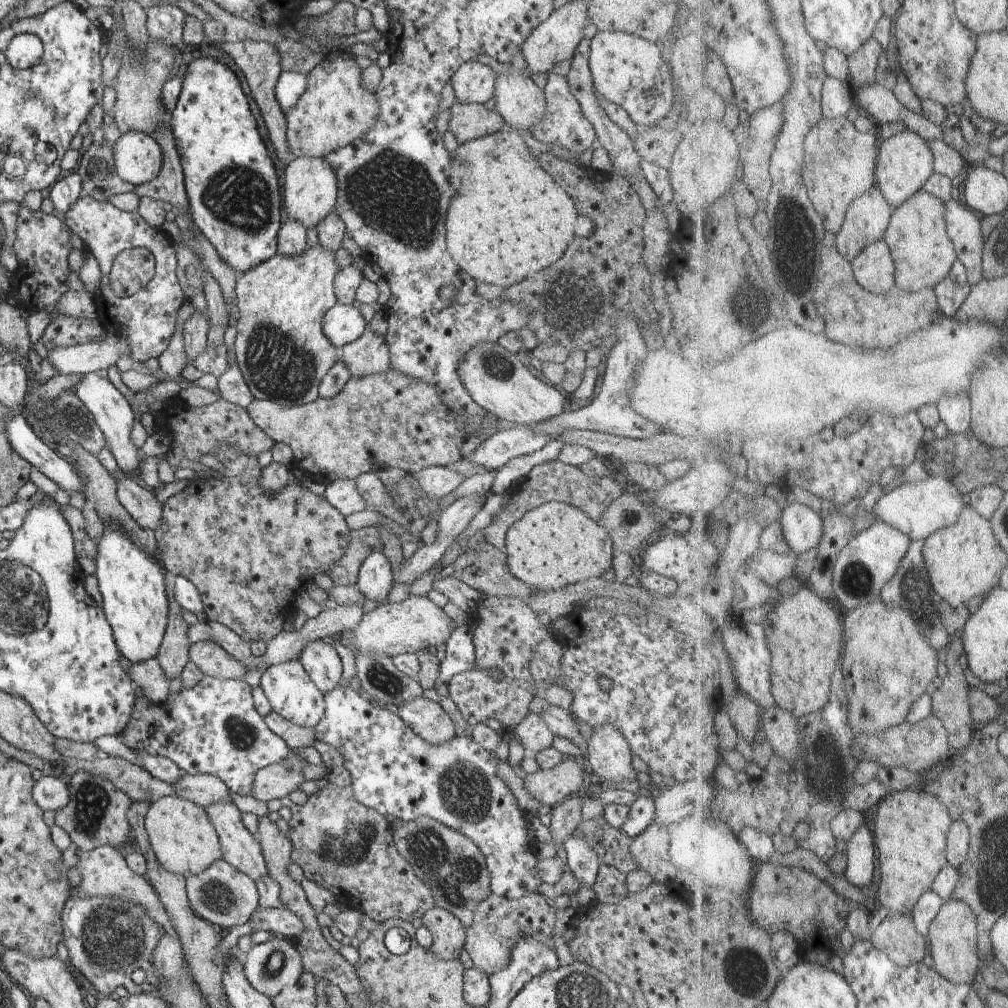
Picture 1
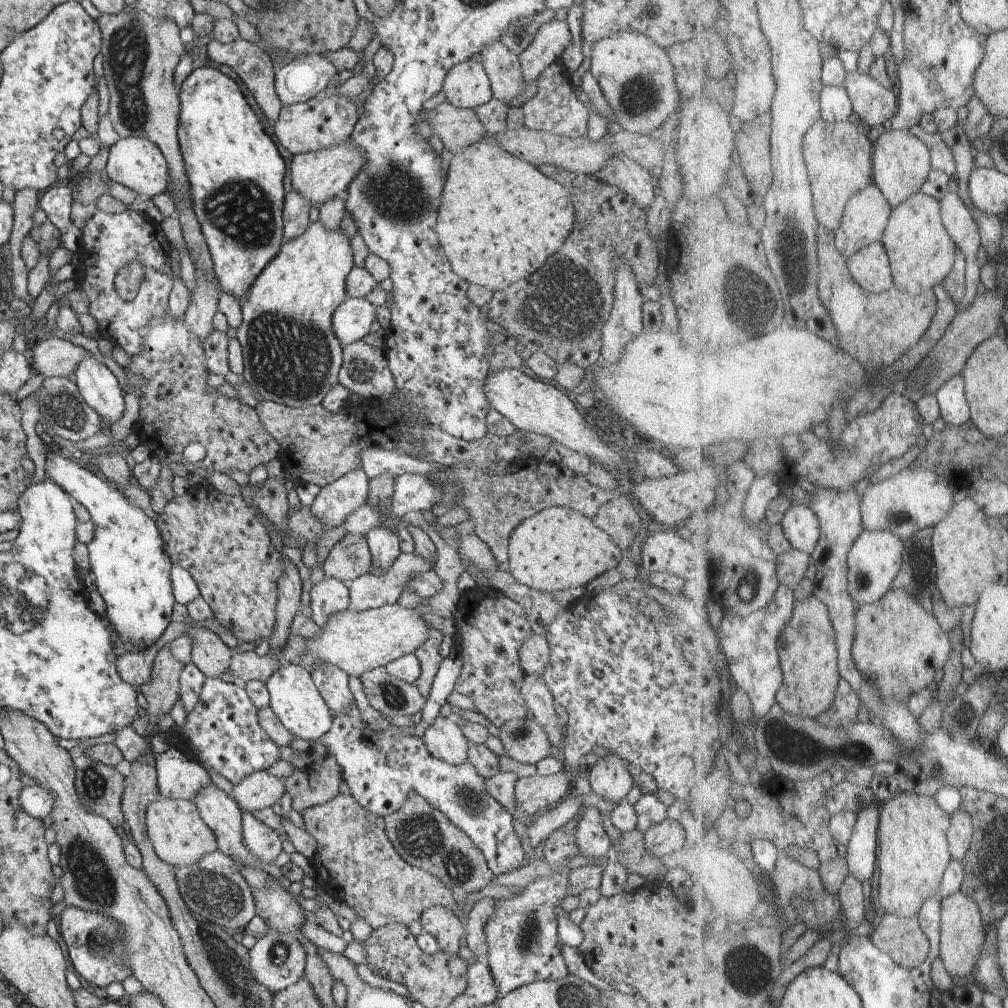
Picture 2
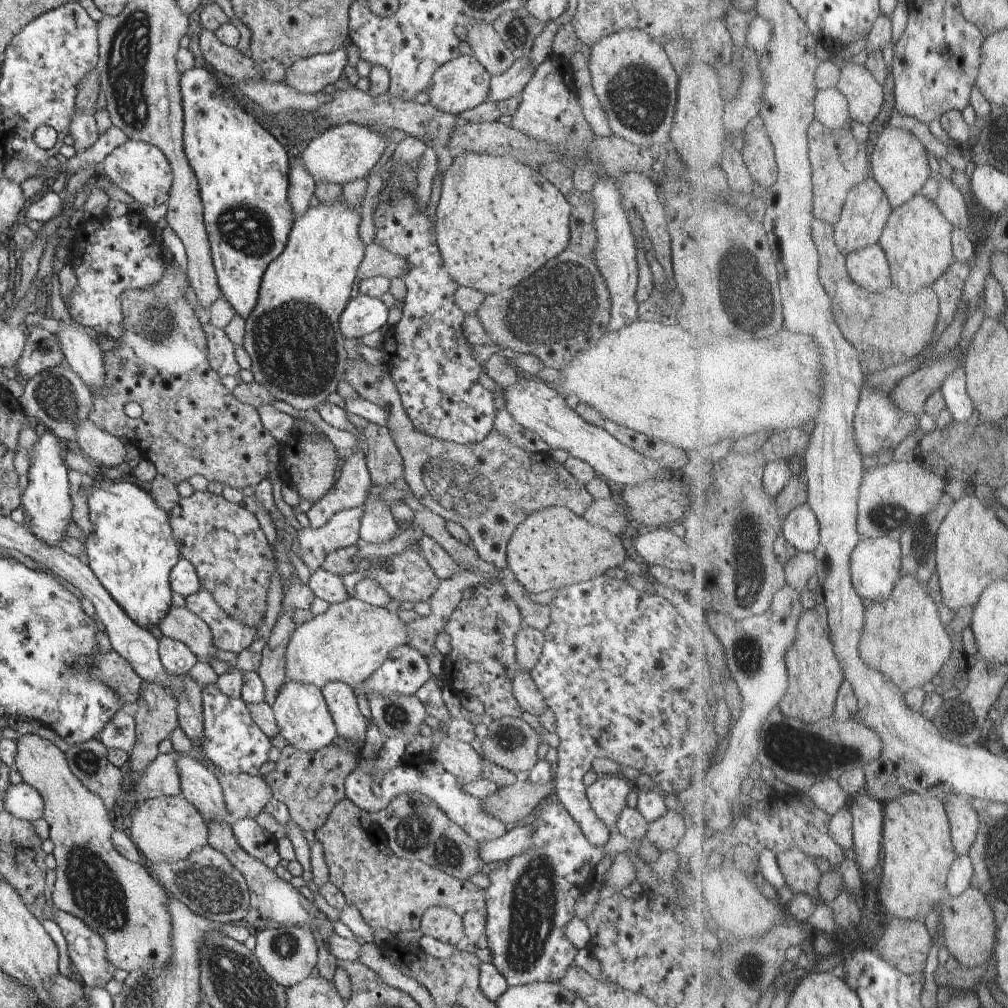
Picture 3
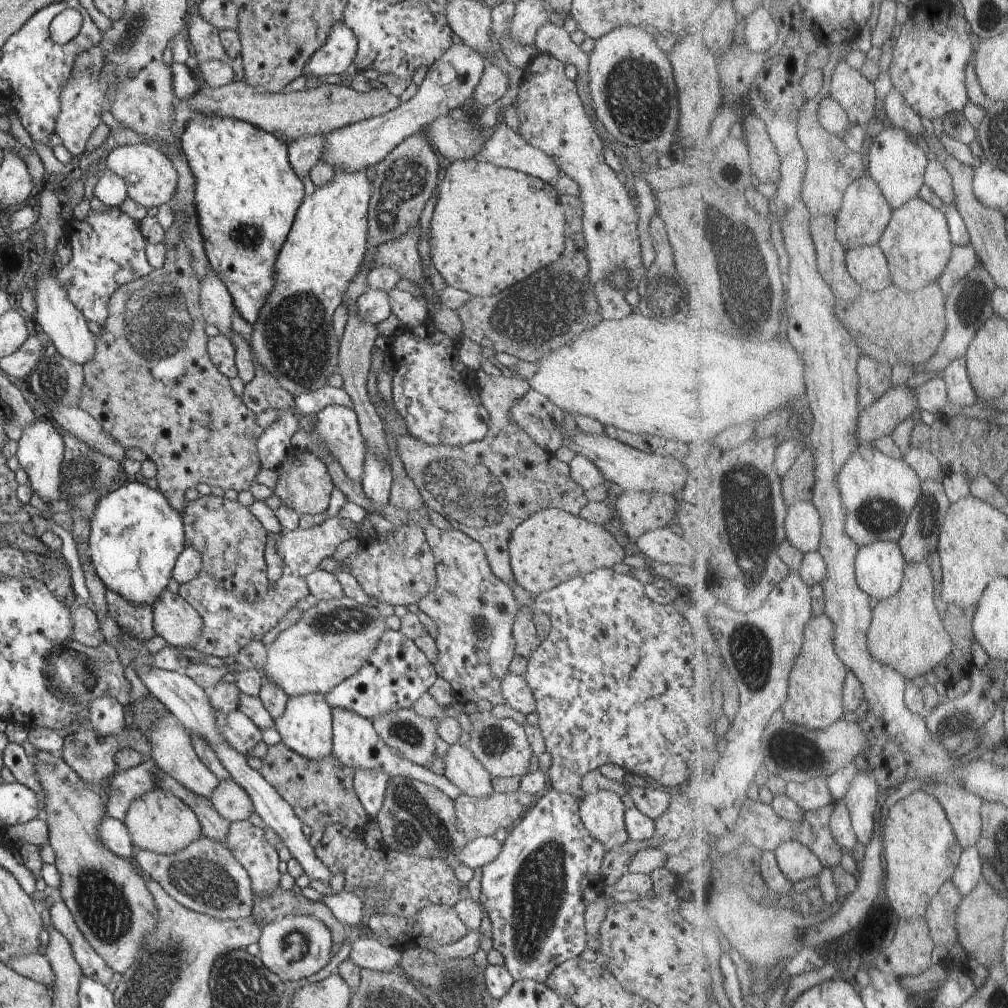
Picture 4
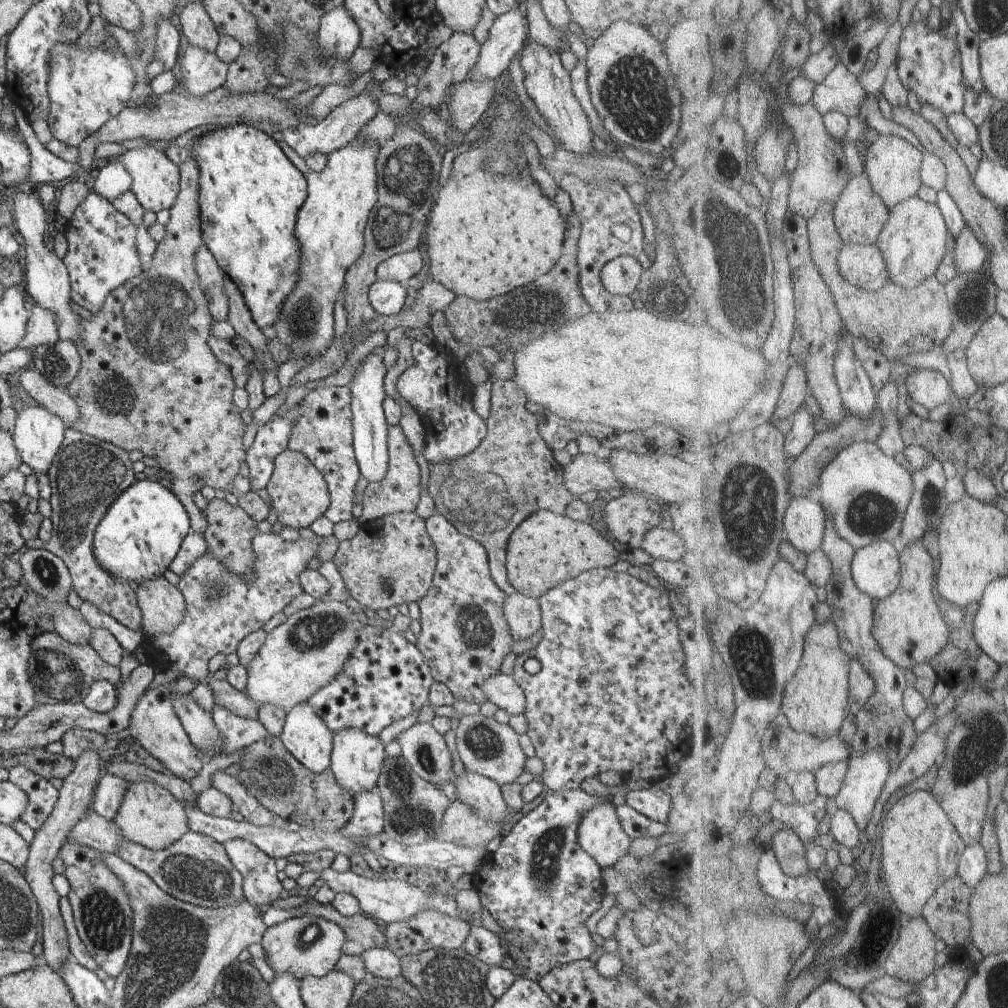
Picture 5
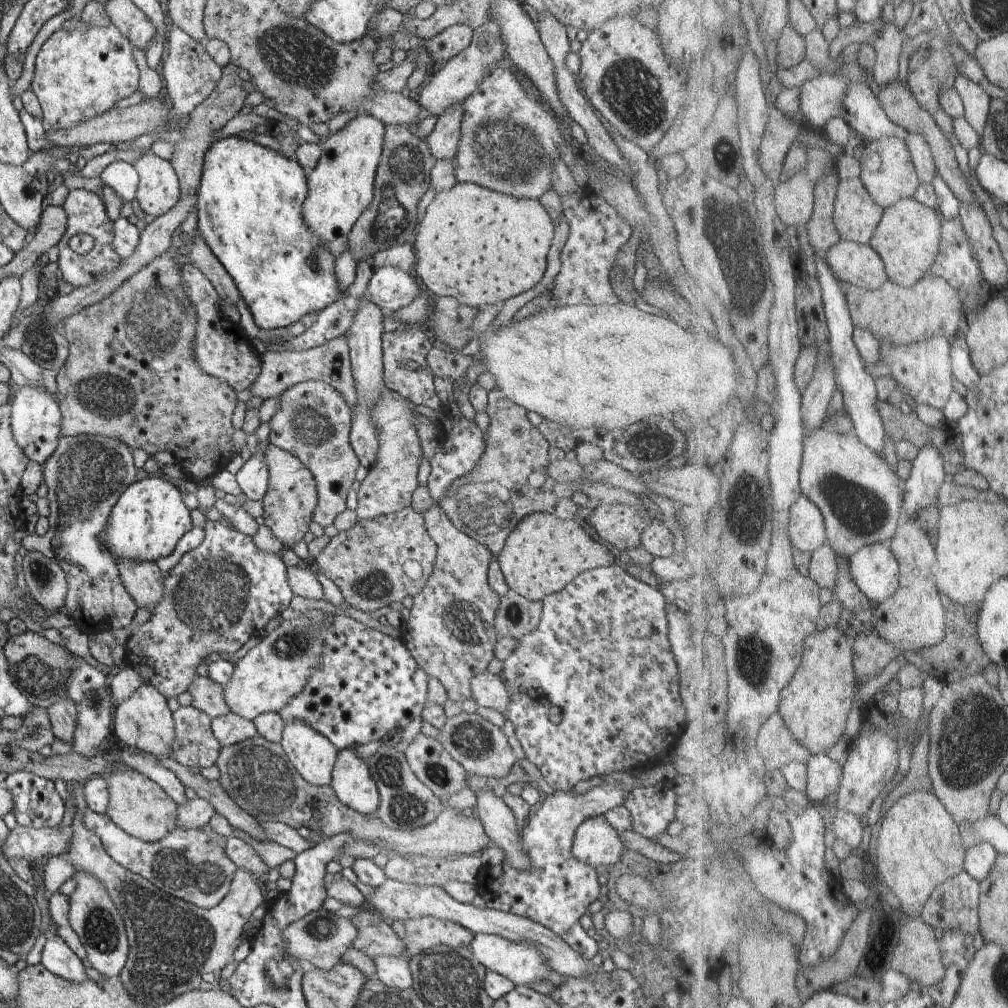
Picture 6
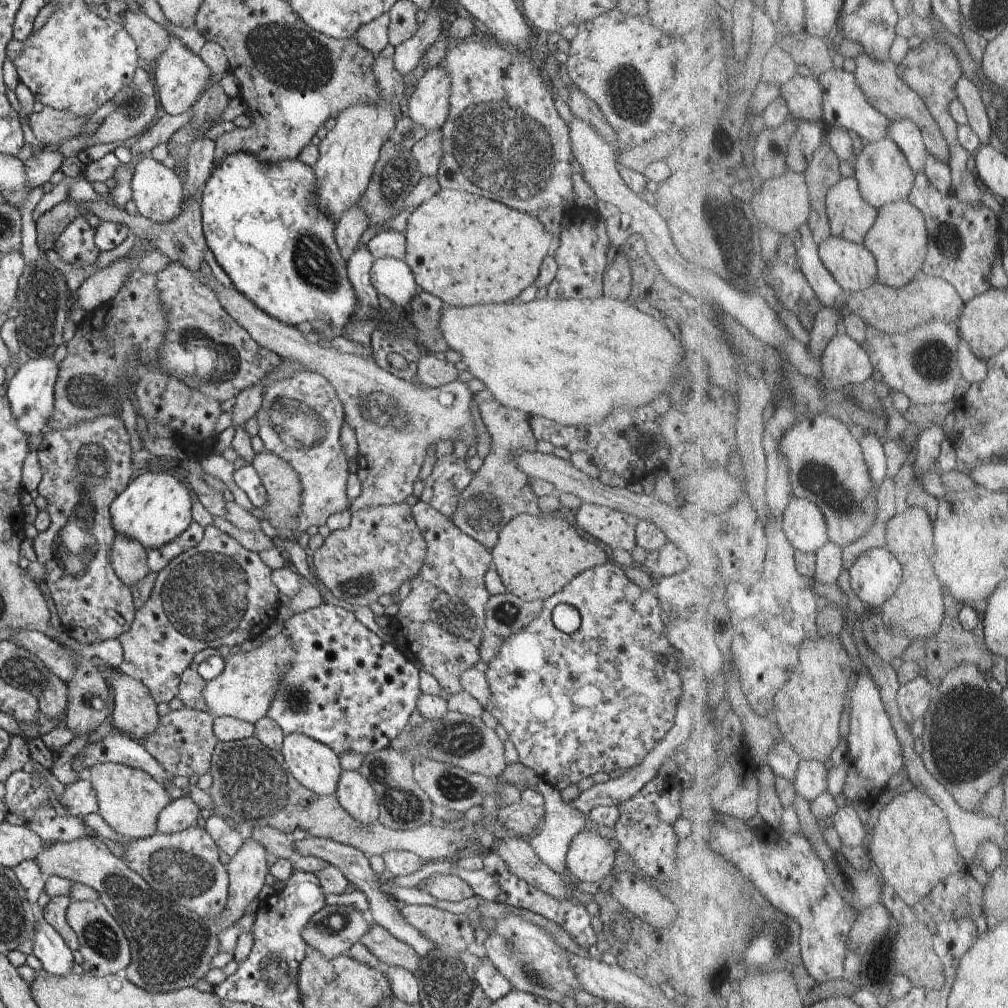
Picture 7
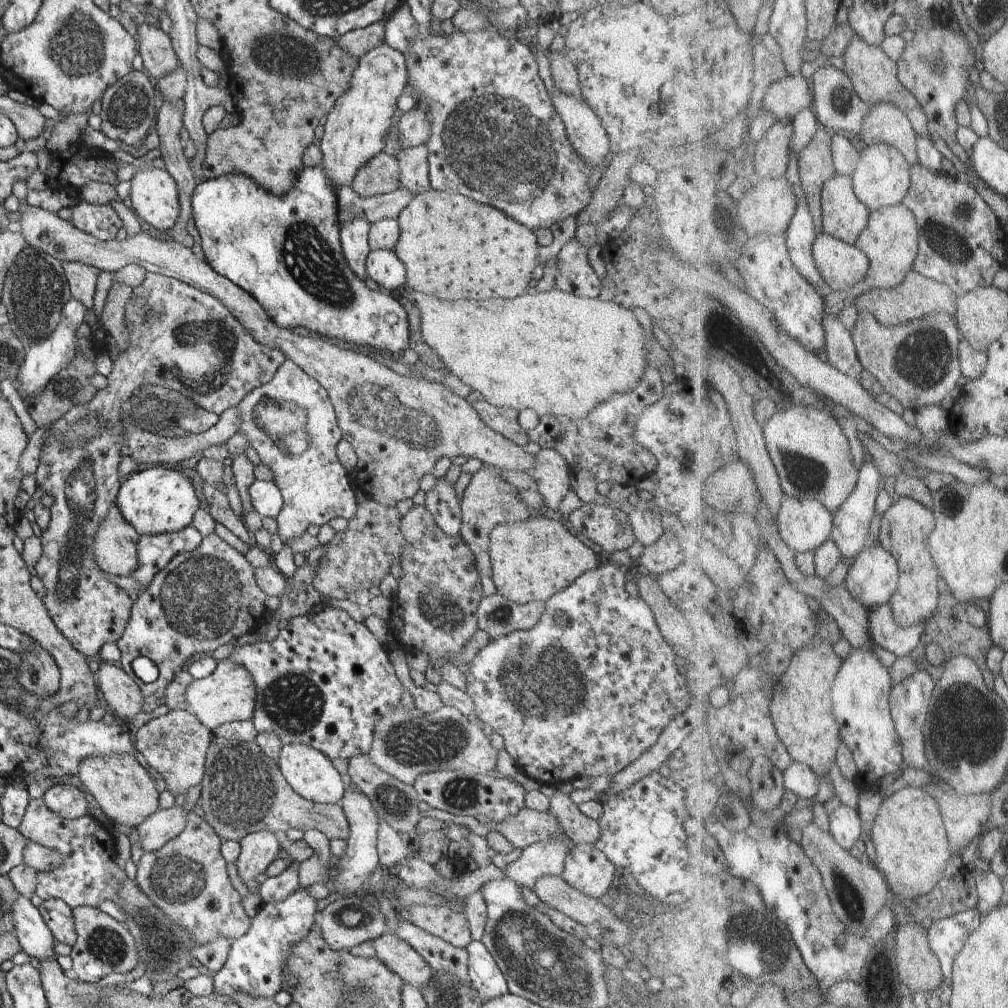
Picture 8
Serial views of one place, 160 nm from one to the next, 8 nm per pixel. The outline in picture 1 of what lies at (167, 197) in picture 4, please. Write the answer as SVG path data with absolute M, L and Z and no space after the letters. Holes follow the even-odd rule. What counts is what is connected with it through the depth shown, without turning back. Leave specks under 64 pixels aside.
M128 131L113 146L117 175L134 186L158 176L163 152L156 139L147 132Z

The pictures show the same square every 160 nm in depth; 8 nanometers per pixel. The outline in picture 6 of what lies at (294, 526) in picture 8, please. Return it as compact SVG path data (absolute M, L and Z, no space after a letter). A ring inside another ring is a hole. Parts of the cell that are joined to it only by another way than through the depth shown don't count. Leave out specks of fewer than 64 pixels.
M309 380L304 381L282 393L281 405L278 412L271 418L271 433L269 434L270 443L296 455L310 469L314 475L318 500L316 510L313 512L312 520L322 527L332 525L336 516L346 510L346 497L354 482L354 475L360 466L355 450L349 439L351 429L351 410L339 391L332 385L324 381Z

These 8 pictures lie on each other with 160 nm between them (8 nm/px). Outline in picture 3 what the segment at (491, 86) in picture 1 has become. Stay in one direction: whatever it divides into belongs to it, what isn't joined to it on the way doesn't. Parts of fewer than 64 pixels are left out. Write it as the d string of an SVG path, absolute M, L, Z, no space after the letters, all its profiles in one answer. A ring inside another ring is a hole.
M460 55L458 58L442 65L433 76L433 84L427 91L430 103L444 112L458 115L466 109L474 108L488 100L490 94L491 74L474 56Z

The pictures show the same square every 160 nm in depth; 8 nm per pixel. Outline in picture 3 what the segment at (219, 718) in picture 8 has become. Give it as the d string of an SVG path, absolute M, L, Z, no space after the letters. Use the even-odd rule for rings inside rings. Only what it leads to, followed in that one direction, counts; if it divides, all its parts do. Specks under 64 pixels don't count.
M354 596L330 605L327 612L303 625L297 625L285 652L286 678L322 688L327 682L340 681L351 686L358 709L364 718L372 714L363 692L364 681L382 666L390 653L409 642L408 624L386 607L373 607Z

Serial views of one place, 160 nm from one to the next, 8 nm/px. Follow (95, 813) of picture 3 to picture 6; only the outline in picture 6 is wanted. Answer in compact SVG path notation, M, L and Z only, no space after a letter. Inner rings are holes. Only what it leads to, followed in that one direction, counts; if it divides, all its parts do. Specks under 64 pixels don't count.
M85 870L75 872L74 880L77 885L69 896L69 923L84 945L92 968L104 977L118 977L126 964L129 951L123 918L101 880Z

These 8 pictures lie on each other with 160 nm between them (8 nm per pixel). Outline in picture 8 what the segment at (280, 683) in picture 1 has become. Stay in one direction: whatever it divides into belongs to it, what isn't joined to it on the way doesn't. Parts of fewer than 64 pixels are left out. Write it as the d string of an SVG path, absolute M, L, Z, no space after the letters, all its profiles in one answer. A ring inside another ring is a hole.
M292 743L282 746L278 764L283 777L302 798L315 803L334 804L343 797L346 779L341 777L331 760L319 750L304 743Z

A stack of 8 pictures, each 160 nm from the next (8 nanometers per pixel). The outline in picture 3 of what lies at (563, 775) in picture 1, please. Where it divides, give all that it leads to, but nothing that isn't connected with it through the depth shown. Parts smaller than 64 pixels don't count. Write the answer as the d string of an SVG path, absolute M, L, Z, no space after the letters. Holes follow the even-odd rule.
M520 776L513 784L500 787L488 798L482 799L482 809L505 825L525 822L529 814L548 796L553 795L555 781L546 784L533 783L528 777Z

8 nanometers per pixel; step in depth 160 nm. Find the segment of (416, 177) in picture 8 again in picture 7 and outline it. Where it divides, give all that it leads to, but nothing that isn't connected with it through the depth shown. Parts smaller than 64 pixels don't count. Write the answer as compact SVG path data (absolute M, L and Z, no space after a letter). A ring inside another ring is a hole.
M432 129L411 149L423 176L434 178L439 171L443 159L442 133L440 129Z

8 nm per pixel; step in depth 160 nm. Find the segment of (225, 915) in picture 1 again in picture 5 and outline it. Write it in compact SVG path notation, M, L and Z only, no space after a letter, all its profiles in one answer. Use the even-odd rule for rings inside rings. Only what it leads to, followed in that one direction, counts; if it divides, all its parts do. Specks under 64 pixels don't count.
M188 831L162 850L152 850L123 837L114 855L144 872L163 892L198 907L222 908L245 898L242 876L232 865L223 843L200 833Z

